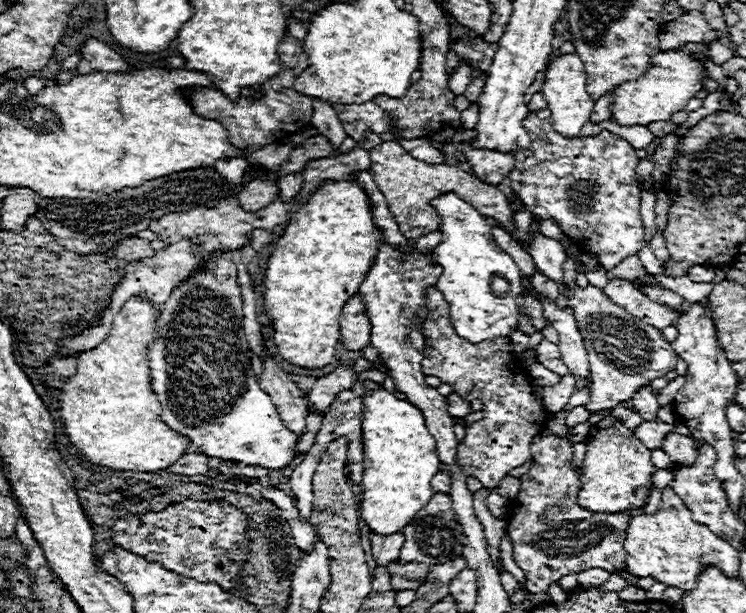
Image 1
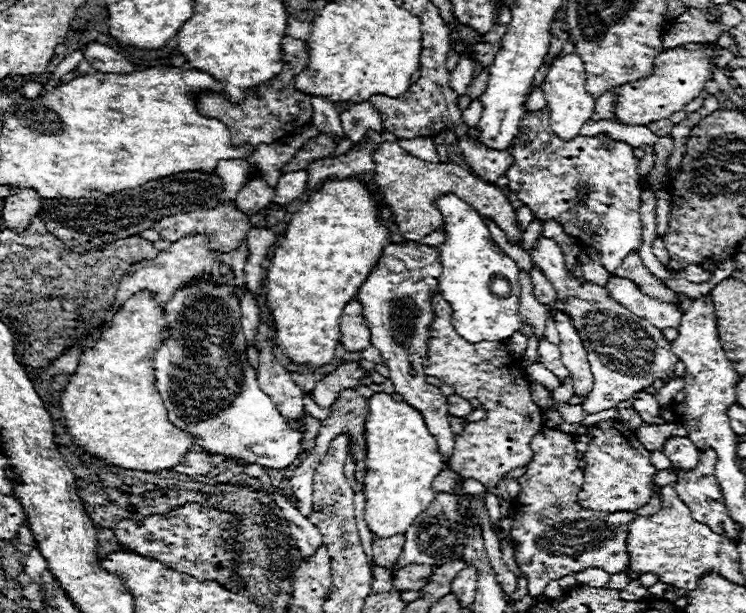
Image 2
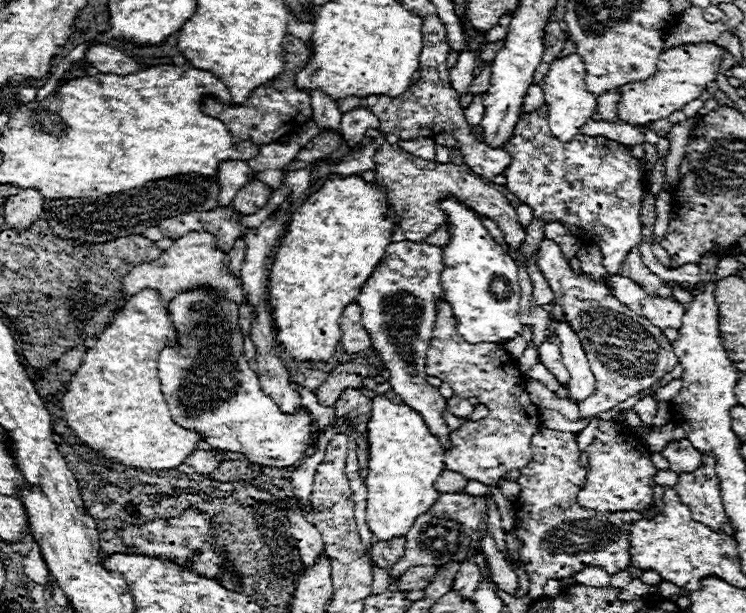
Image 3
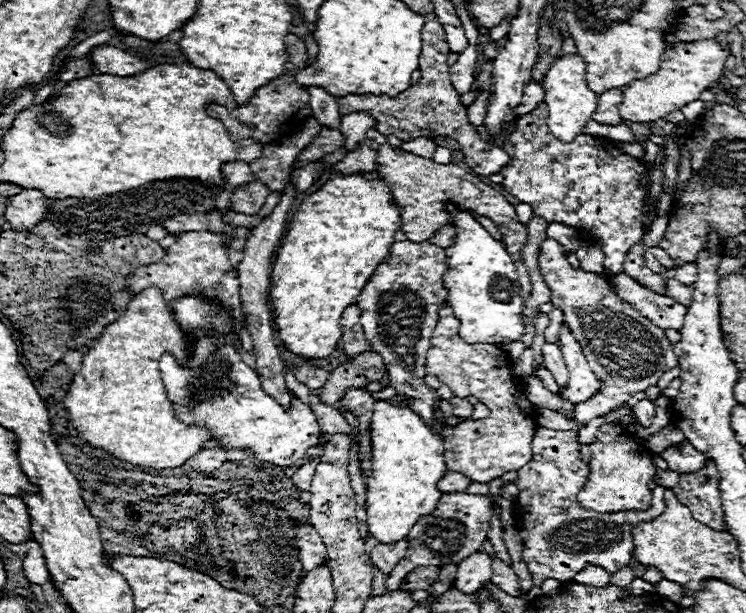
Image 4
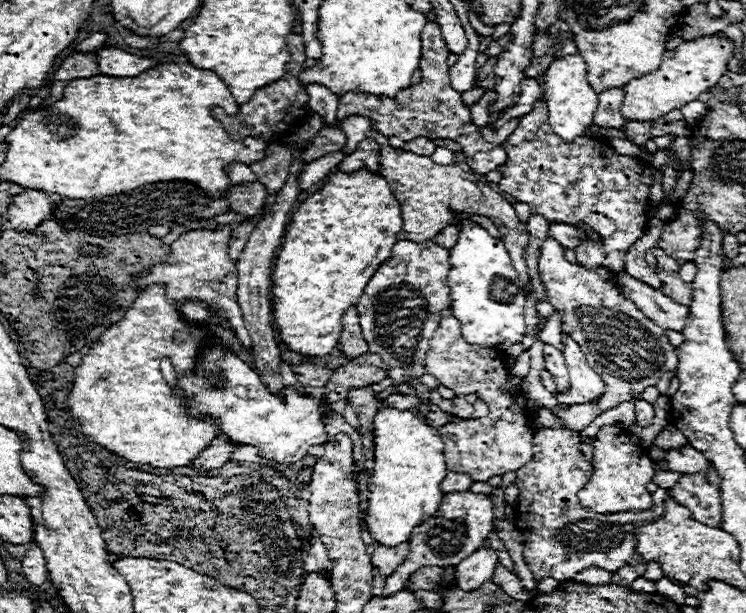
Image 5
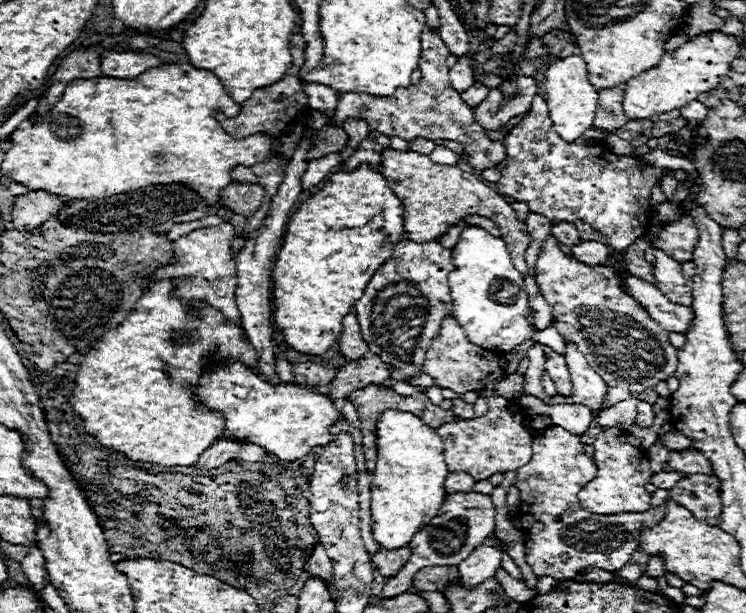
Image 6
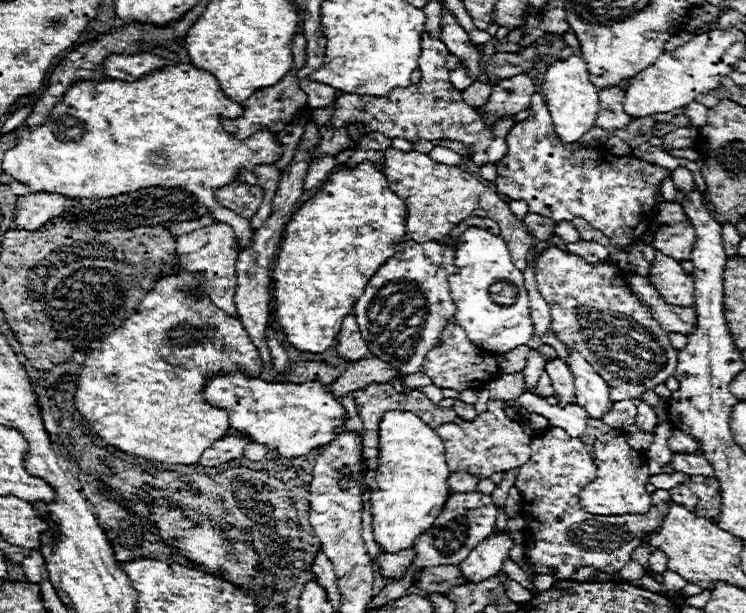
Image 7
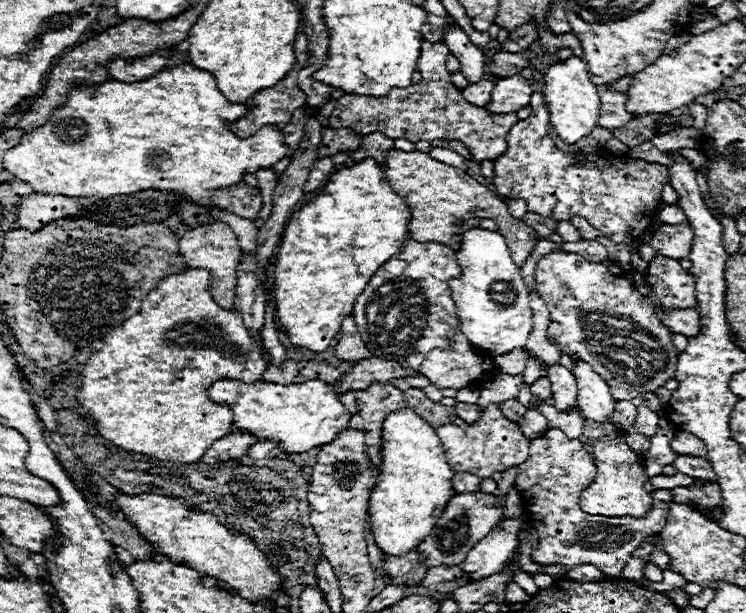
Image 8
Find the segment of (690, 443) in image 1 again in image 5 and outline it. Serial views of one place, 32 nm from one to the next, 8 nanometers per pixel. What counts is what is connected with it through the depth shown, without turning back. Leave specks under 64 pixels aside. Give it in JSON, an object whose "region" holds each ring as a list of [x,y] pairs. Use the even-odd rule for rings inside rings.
{"region":[[[686,444],[682,448],[666,450],[666,464],[668,464],[668,470],[680,472],[680,474],[704,472],[710,466],[706,456],[702,452],[698,452],[696,448],[692,448],[690,444]]]}

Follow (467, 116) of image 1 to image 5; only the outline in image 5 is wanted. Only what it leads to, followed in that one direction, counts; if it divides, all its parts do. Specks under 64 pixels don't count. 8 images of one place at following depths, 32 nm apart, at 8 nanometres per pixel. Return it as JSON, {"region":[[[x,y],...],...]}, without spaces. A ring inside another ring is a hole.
{"region":[[[488,90],[484,92],[484,96],[470,106],[470,116],[472,116],[472,122],[478,124],[478,126],[488,126],[488,106],[494,102],[494,92]]]}

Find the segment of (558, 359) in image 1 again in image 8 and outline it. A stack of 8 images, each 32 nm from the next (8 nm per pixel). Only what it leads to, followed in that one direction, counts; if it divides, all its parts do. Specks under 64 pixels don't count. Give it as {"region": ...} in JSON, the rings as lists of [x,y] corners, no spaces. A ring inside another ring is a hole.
{"region":[[[550,364],[548,376],[552,382],[552,398],[556,408],[574,408],[576,406],[576,378],[562,364]]]}

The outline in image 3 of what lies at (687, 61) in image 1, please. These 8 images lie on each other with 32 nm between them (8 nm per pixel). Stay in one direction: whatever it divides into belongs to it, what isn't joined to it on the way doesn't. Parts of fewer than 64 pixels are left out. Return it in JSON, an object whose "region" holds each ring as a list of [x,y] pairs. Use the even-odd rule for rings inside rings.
{"region":[[[698,42],[698,44],[684,44],[676,48],[668,48],[658,56],[658,68],[654,76],[642,82],[630,82],[620,88],[620,102],[618,102],[618,118],[626,124],[648,124],[662,118],[668,118],[672,112],[682,110],[694,98],[706,90],[706,84],[716,80],[716,72],[720,68],[720,60],[724,56],[724,48],[716,46],[714,42]]]}

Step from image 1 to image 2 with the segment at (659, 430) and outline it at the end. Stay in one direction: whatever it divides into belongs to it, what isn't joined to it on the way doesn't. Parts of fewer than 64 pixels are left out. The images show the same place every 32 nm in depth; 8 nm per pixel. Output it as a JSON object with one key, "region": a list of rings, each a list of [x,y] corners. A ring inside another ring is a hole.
{"region":[[[642,424],[640,428],[636,428],[636,438],[646,448],[650,448],[650,452],[662,450],[664,442],[670,436],[688,436],[688,432],[680,424]]]}

